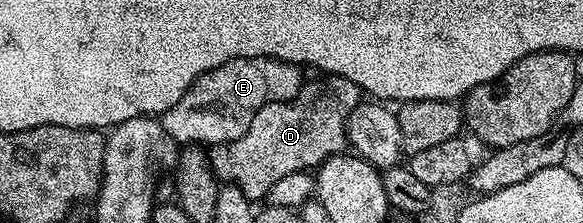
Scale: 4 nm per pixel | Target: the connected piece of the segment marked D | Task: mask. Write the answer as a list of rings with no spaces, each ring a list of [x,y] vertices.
[[[339,75],[314,78],[318,79],[303,82],[290,100],[260,108],[238,140],[209,148],[210,168],[223,184],[238,187],[252,201],[262,201],[276,181],[297,171],[316,169],[325,159],[347,150],[349,115],[363,102],[363,92]]]

